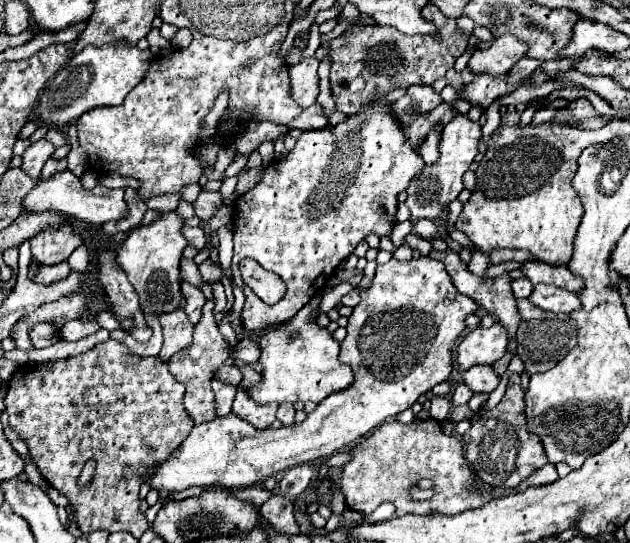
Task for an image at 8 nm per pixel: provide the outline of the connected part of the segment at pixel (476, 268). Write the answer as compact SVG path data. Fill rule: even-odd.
M474 250L472 252L472 260L468 264L468 270L472 274L476 274L476 276L484 276L488 268L490 268L490 256L484 254L484 252L480 252L480 250Z

